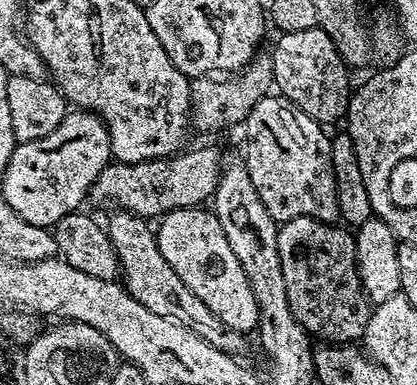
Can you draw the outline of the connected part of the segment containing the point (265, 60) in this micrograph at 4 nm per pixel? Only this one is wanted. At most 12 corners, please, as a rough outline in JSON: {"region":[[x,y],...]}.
{"region":[[272,58],[188,82],[191,128],[243,126],[273,92]]}

